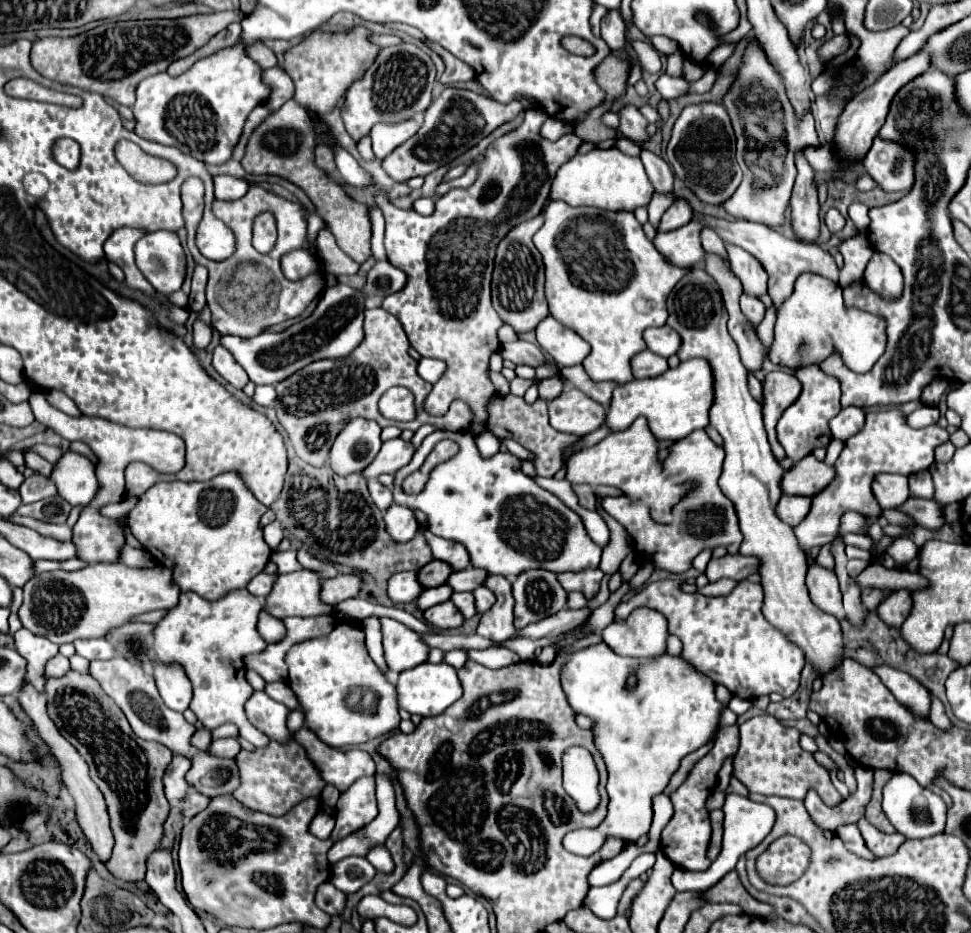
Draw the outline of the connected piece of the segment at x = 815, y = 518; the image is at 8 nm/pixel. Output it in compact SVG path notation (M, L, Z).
M889 408L883 412L867 412L865 414L865 426L853 434L845 442L845 448L841 456L835 462L837 476L835 480L817 494L813 496L811 512L807 518L795 526L795 534L799 540L801 548L811 548L815 544L823 546L827 542L833 542L839 534L841 526L841 514L853 510L859 512L867 518L867 522L875 522L881 516L881 506L877 504L871 484L877 474L889 474L897 472L903 476L917 474L919 470L927 470L933 464L933 450L949 440L949 432L941 426L929 426L929 428L911 428L905 422L905 414L897 408Z

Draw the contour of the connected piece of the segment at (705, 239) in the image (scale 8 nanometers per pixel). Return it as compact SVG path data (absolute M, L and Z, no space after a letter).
M703 230L703 234L701 234L701 242L703 242L703 248L709 252L709 254L715 254L715 256L719 256L719 258L723 258L723 260L727 260L727 250L725 250L725 242L719 238L719 234L713 230Z

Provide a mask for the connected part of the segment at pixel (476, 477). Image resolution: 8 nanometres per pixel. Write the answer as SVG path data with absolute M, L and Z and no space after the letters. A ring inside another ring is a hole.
M439 430L439 432L433 432L423 440L419 450L423 450L423 446L427 448L427 454L425 452L415 452L413 460L407 466L403 466L401 470L395 472L395 494L393 494L393 498L395 498L397 504L417 508L417 510L425 512L429 516L429 530L435 536L459 540L461 544L465 544L465 548L471 554L471 566L477 566L477 568L487 570L489 574L501 574L501 576L507 576L507 578L515 578L521 572L531 570L531 568L543 568L543 570L553 570L553 572L579 572L579 570L585 570L585 568L597 568L599 566L601 546L597 546L589 538L581 518L571 508L567 508L557 496L543 490L541 486L537 486L537 482L533 478L525 476L521 472L521 460L517 456L499 452L491 458L483 458L479 454L469 430L461 430L461 432ZM441 438L455 440L459 444L459 454L455 458L439 464L431 472L429 484L421 494L417 494L417 496L405 494L401 490L401 482L405 480L407 474L415 472L425 462L427 454L433 450L433 446Z

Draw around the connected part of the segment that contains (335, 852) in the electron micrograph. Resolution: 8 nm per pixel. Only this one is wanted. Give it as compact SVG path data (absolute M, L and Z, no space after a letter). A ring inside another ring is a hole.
M375 774L377 778L377 802L379 802L379 814L377 818L367 824L365 828L357 830L355 834L349 834L347 838L339 840L329 850L329 862L335 864L349 856L367 856L371 848L383 844L387 836L395 830L399 824L399 814L395 810L395 794L393 784L385 775Z

